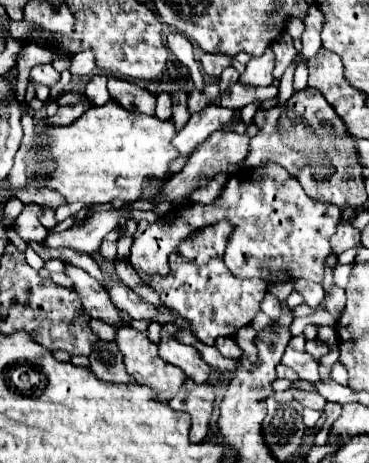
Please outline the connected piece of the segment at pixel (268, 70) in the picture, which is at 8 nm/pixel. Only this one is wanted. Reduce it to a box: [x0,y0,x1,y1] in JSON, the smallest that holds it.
[239,47,275,85]

